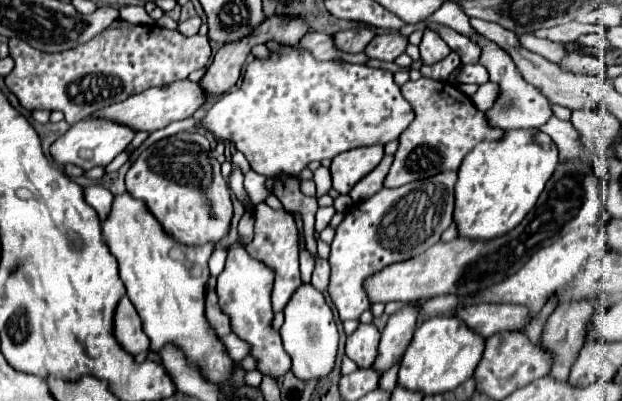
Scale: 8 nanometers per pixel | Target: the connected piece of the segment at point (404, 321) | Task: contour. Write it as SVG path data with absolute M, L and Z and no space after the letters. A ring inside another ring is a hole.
M421 302L405 304L401 310L397 310L389 318L389 322L381 334L379 356L373 364L375 370L385 372L387 368L391 368L395 362L401 360L401 356L405 354L405 350L411 342L411 336L415 332L415 324L419 318L419 304Z

